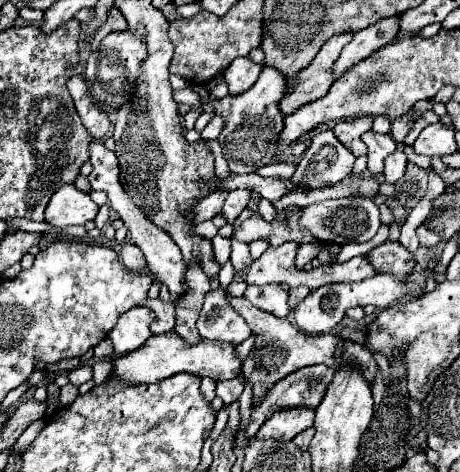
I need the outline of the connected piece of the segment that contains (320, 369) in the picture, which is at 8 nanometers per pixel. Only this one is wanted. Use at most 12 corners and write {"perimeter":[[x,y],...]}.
{"perimeter":[[313,364],[279,380],[253,408],[247,438],[279,408],[317,408],[335,368]]}

